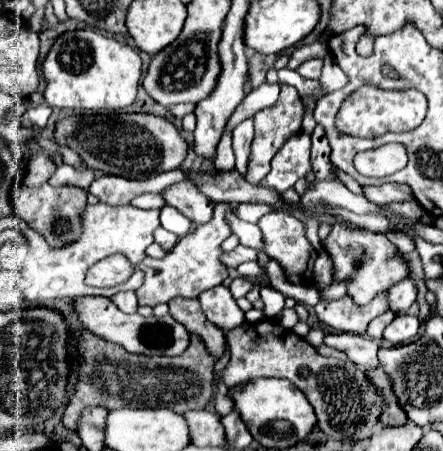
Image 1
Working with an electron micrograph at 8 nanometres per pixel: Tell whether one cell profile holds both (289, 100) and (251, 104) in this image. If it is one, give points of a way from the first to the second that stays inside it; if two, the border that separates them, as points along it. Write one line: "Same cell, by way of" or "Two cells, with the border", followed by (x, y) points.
Two cells, with the border (253, 117), (256, 115), (256, 112), (260, 112), (260, 110), (264, 110), (268, 106), (274, 106), (278, 102), (280, 85)

